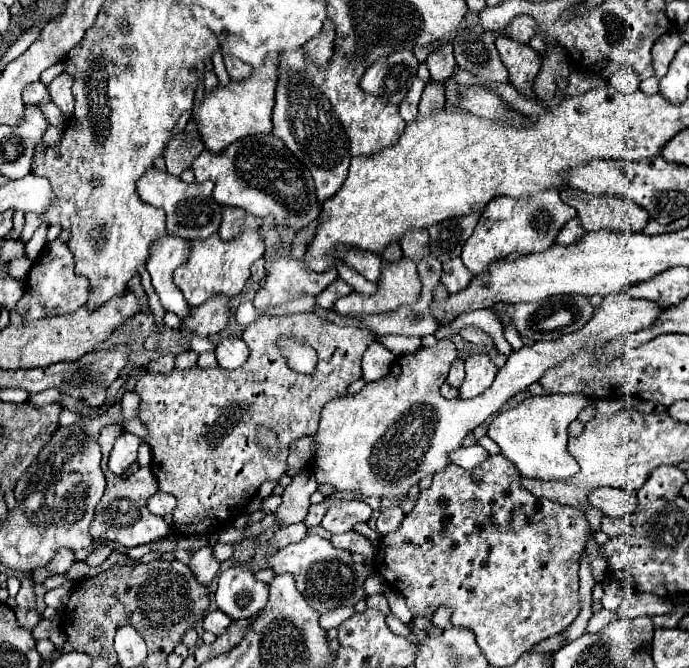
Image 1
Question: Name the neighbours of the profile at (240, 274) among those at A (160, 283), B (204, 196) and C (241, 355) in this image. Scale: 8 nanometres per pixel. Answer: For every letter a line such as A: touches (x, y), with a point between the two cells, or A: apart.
A: touches (174, 281)
B: touches (205, 238)
C: apart

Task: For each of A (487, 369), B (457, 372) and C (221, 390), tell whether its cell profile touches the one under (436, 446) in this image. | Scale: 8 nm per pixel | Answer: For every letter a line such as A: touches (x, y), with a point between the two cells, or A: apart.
A: touches (483, 390)
B: touches (449, 368)
C: touches (324, 407)

